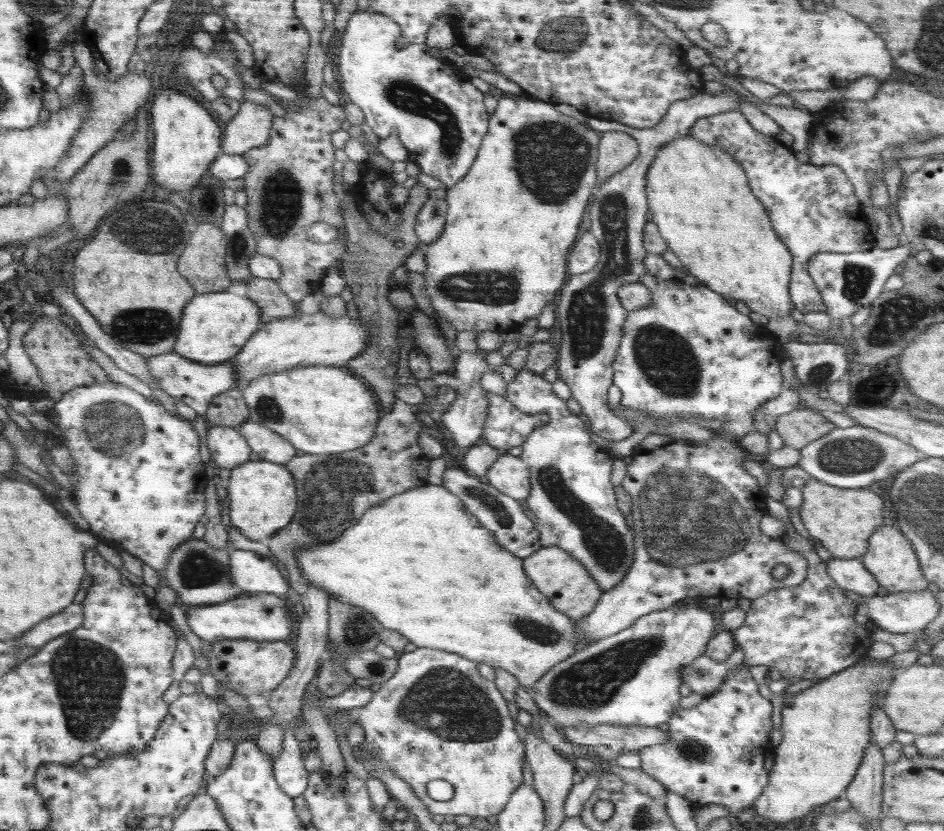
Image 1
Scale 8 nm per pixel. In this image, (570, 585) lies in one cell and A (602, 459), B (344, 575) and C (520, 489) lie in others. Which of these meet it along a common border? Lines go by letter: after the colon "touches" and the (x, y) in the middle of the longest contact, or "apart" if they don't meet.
A: touches (579, 563)
B: touches (544, 595)
C: apart

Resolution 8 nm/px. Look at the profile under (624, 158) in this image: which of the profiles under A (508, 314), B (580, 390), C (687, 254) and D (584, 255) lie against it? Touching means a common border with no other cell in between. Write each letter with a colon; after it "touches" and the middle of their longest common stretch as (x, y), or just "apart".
A: touches (596, 161)
B: touches (628, 164)
C: apart
D: apart

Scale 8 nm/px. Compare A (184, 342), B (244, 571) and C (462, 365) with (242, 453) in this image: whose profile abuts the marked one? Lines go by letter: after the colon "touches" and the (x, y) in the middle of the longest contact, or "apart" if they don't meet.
A: apart
B: apart
C: apart

